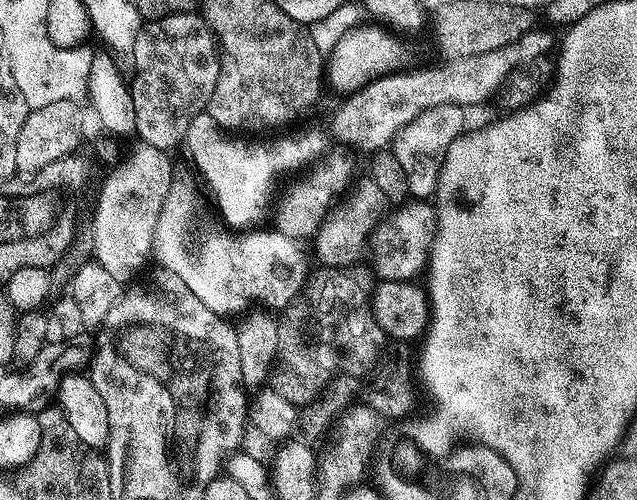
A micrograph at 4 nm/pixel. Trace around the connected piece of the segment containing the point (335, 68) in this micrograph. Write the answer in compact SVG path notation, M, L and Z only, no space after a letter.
M364 22L357 24L352 28L348 28L347 31L341 33L336 40L336 43L331 45L329 53L327 53L325 59L325 83L341 96L349 96L359 91L368 83L375 79L385 75L399 71L407 58L408 54L403 44L390 32L387 27L383 25L368 22L372 24L364 24Z

